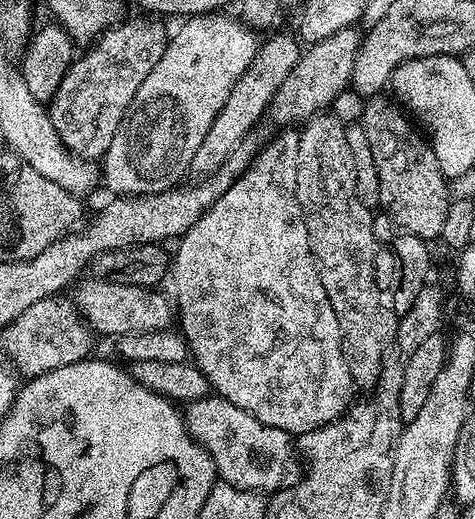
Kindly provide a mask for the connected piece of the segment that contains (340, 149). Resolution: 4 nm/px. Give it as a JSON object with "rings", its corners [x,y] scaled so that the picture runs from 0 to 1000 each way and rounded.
{"rings":[[[667,220],[646,233],[629,249],[632,272],[627,274],[627,335],[623,337],[623,380],[636,397],[636,412],[644,428],[648,445],[648,464],[657,495],[669,520],[669,536],[678,536],[678,551],[686,559],[686,574],[695,574],[695,590],[703,590],[703,605],[712,613],[716,630],[716,657],[720,659],[720,682],[728,690],[728,705],[737,713],[737,728],[752,750],[768,748],[781,751],[792,746],[800,734],[800,715],[808,711],[808,686],[825,667],[825,655],[834,647],[834,628],[838,622],[836,603],[827,601],[823,592],[800,572],[800,563],[792,557],[792,447],[783,441],[785,410],[762,389],[754,389],[749,372],[749,345],[745,343],[745,303],[737,299],[737,274],[728,274],[728,241],[712,225],[697,220]]]}

